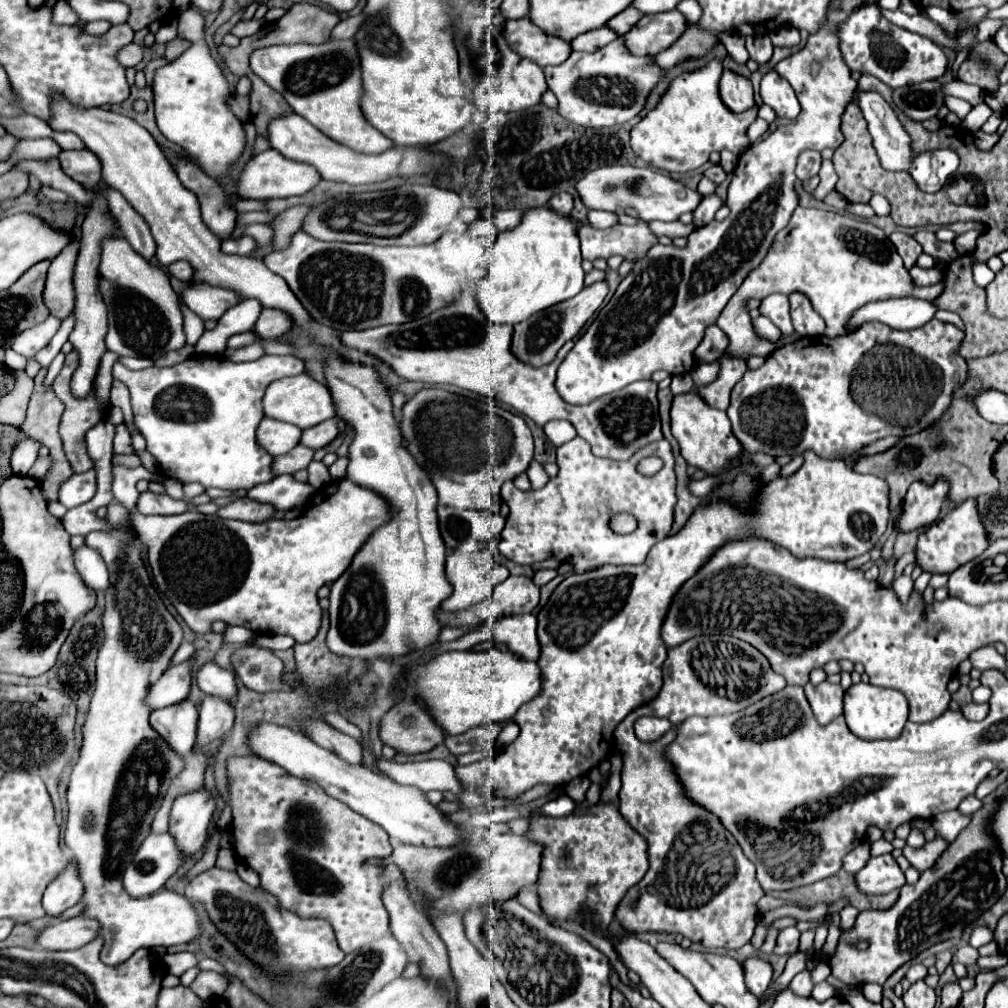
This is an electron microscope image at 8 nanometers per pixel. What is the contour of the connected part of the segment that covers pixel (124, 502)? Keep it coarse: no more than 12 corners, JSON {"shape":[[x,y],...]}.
{"shape":[[114,465],[112,493],[116,503],[130,513],[140,497],[140,479],[164,483],[164,475],[144,467]]}

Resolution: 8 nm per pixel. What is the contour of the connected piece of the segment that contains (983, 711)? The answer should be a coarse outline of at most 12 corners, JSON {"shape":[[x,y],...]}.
{"shape":[[970,703],[961,711],[970,721],[988,715],[988,703]]}

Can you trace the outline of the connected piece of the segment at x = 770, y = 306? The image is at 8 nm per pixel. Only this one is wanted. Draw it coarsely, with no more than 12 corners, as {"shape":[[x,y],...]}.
{"shape":[[768,295],[760,311],[784,335],[794,333],[788,295]]}

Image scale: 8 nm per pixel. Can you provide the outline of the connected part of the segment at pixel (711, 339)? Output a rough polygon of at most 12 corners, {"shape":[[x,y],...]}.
{"shape":[[718,325],[706,329],[696,349],[700,363],[714,363],[728,347],[728,335]]}

